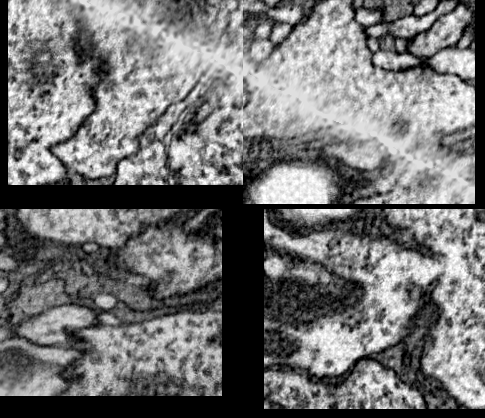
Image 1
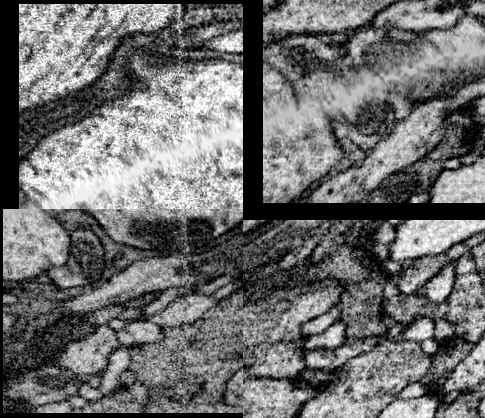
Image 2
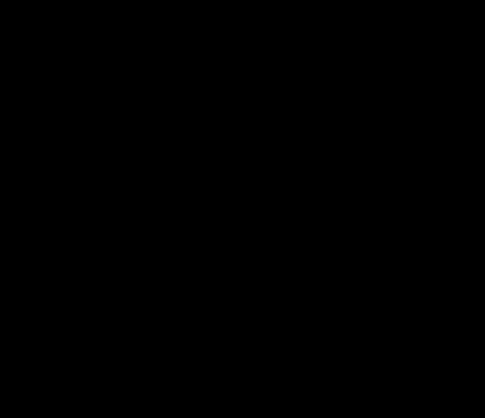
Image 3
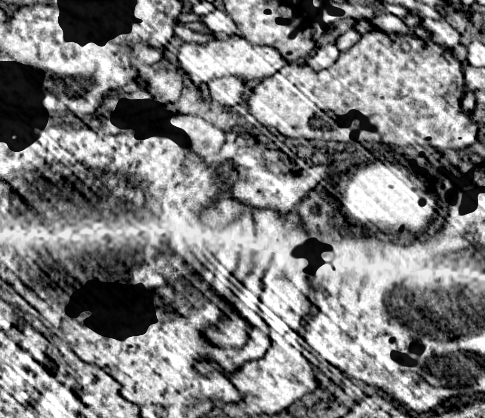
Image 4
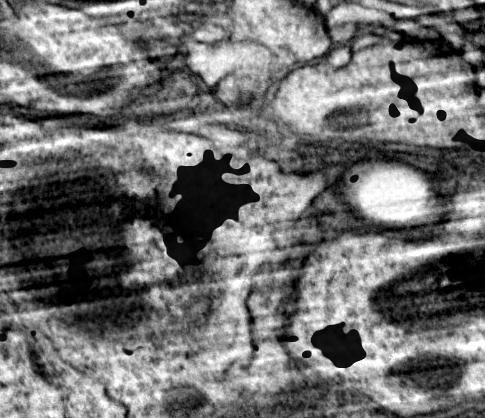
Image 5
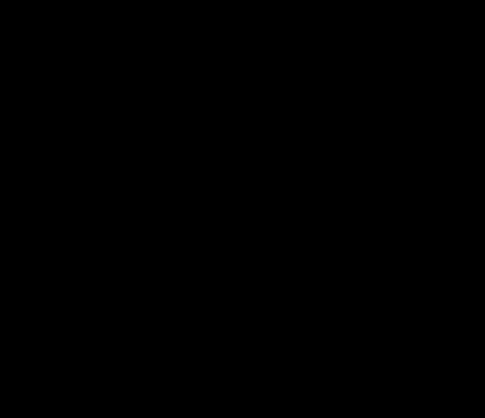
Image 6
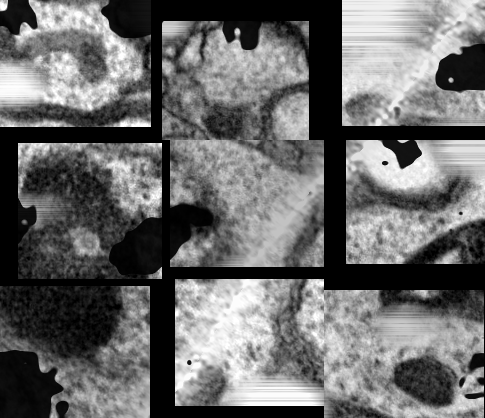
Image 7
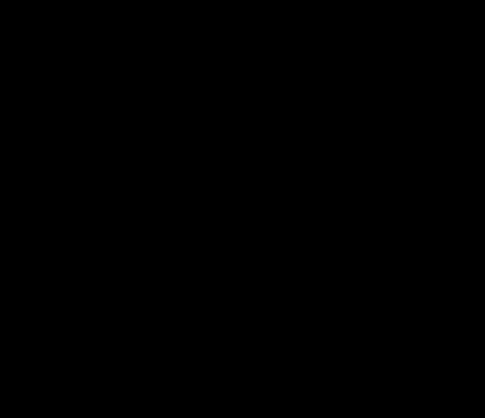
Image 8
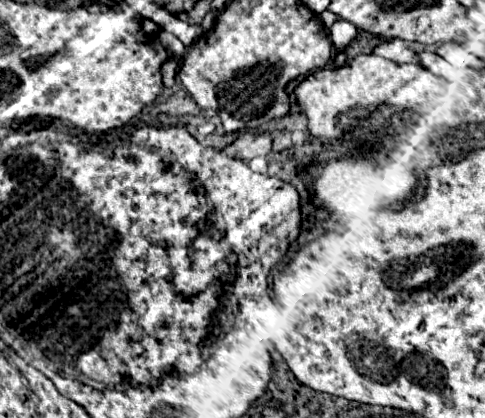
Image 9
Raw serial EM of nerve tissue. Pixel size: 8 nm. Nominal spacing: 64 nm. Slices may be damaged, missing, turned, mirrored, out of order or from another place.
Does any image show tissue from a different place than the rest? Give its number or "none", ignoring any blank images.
2

